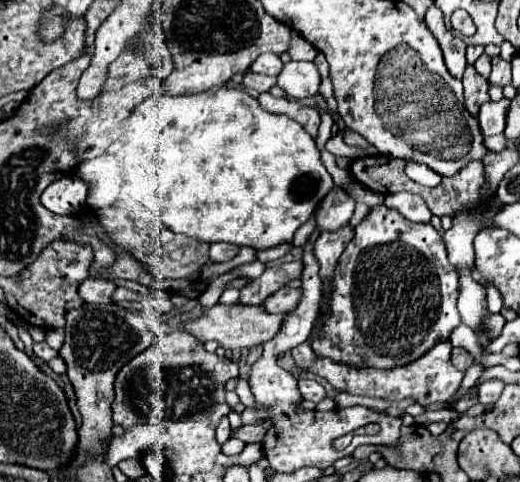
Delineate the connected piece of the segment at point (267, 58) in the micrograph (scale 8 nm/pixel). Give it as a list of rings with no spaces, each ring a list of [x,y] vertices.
[[[266,52],[256,58],[256,62],[250,66],[250,70],[256,74],[264,74],[264,76],[278,76],[282,70],[282,60],[276,54]]]

